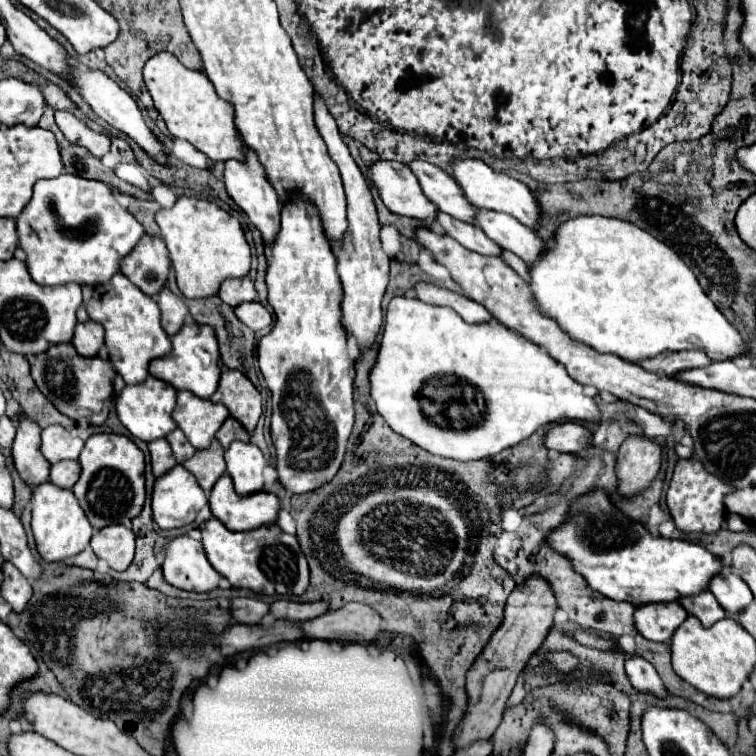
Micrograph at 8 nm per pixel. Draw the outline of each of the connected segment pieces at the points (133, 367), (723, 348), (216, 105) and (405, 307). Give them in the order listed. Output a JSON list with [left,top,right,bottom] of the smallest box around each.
[[86,273,170,385],[478,209,750,363],[144,53,244,161],[370,283,602,461]]

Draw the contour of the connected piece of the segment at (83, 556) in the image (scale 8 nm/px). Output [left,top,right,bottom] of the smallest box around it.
[66,547,98,569]

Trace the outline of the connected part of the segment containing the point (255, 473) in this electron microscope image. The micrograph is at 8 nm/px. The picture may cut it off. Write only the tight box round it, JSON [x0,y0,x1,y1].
[224,441,266,495]

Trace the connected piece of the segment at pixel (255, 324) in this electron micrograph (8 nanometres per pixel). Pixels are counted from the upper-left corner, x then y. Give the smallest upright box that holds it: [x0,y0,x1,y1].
[236,301,272,331]

